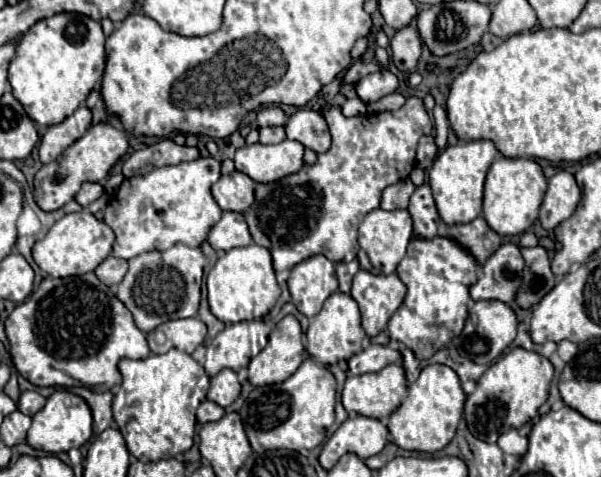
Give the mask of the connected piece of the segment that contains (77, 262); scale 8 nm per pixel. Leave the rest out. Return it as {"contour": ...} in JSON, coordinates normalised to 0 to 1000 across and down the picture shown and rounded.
{"contour":[[[145,442],[115,447],[105,459],[98,459],[68,505],[55,514],[55,543],[85,581],[138,577],[155,568],[185,530],[188,505],[191,505],[188,484],[171,463],[161,463],[151,447]]]}

